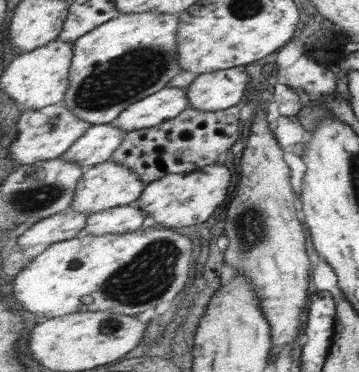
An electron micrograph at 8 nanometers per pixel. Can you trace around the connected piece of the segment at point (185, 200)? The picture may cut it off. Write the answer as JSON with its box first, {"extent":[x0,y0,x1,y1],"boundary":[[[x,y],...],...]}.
{"extent":[139,164,233,229],"boundary":[[[211,164],[197,172],[171,174],[159,181],[153,181],[146,186],[139,203],[149,214],[149,223],[157,226],[176,229],[199,225],[205,223],[217,211],[217,207],[227,199],[231,181],[233,173],[229,167],[225,167],[224,164]]]}

